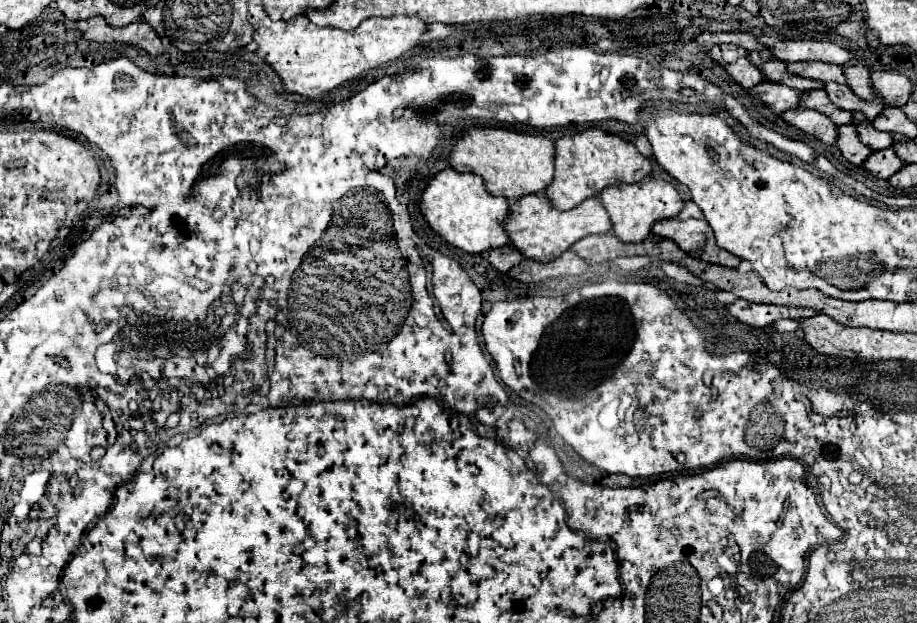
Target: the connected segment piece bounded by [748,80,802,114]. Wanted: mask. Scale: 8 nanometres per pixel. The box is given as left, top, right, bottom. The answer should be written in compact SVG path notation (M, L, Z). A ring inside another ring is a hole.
M760 82L758 86L754 86L752 90L748 90L752 96L760 98L762 102L766 102L776 114L782 114L784 110L790 108L798 108L800 106L800 94L798 90L792 90L788 86L780 86L778 82Z

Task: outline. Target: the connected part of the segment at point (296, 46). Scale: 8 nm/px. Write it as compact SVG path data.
M260 4L248 6L248 20L256 28L256 52L278 72L284 90L302 94L306 98L316 98L326 92L332 92L344 82L400 58L410 48L418 46L428 30L424 22L410 18L374 18L368 24L360 24L354 32L320 28L316 24L310 24L306 16L274 22Z

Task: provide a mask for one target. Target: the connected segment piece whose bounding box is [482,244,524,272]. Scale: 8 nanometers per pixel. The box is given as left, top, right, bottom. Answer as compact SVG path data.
M502 246L502 248L492 248L486 250L482 254L494 268L498 268L500 272L508 272L512 266L516 266L520 260L524 260L524 256L520 256L520 252L514 246Z

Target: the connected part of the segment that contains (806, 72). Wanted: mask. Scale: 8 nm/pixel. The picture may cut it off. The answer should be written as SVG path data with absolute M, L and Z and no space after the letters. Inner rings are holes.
M792 62L792 64L788 64L788 70L792 74L804 76L804 78L816 78L816 80L822 80L822 82L834 80L838 84L846 84L842 66L828 64L828 62Z

